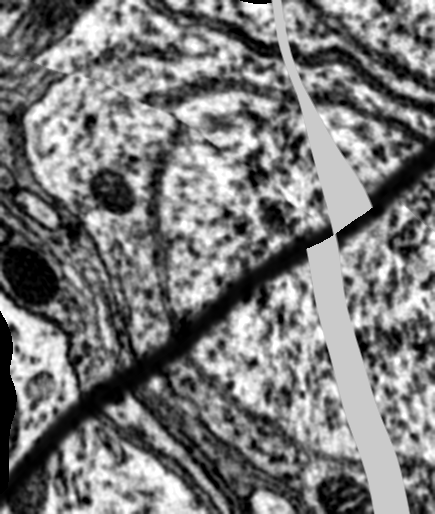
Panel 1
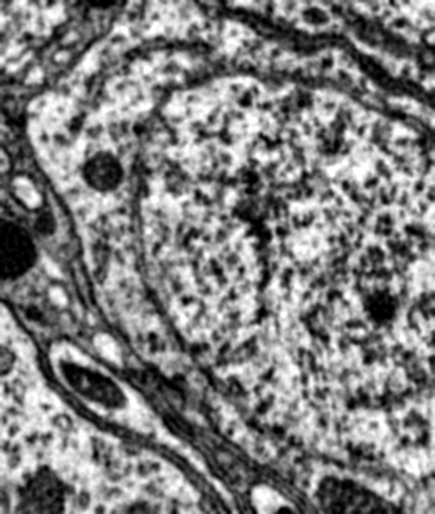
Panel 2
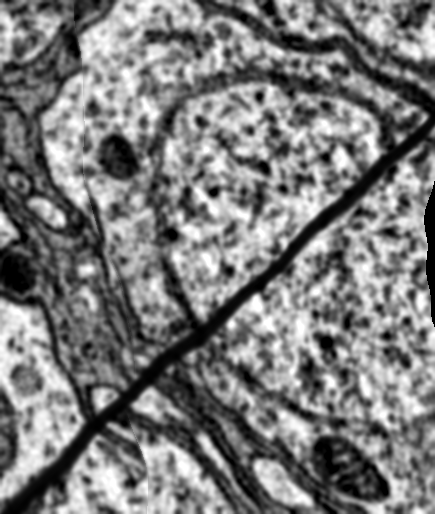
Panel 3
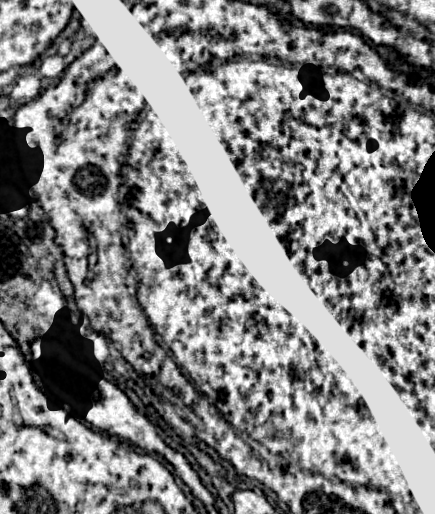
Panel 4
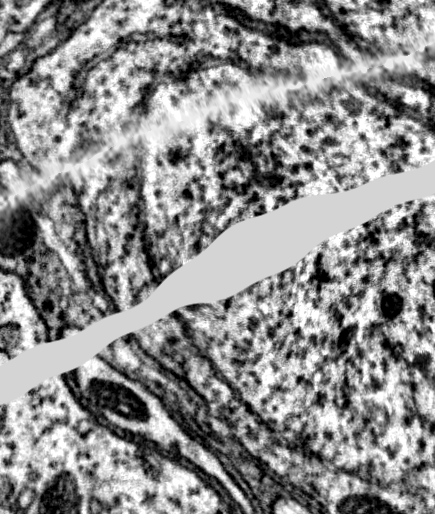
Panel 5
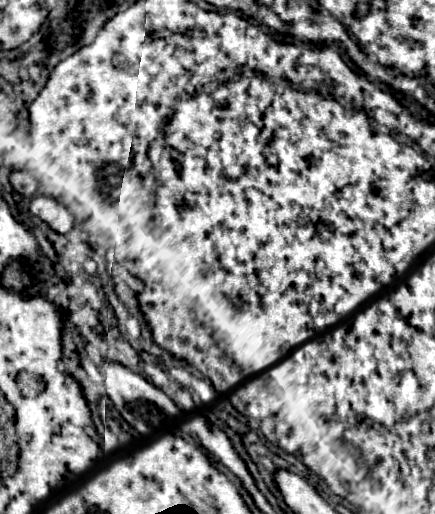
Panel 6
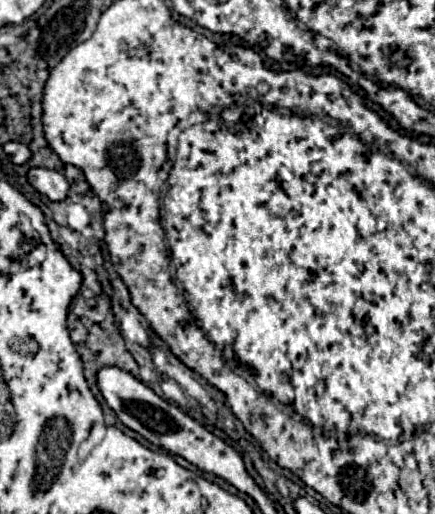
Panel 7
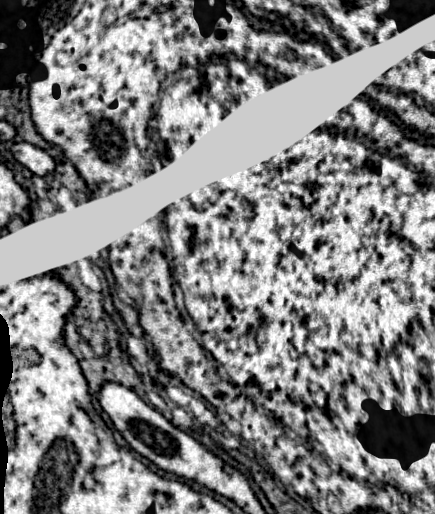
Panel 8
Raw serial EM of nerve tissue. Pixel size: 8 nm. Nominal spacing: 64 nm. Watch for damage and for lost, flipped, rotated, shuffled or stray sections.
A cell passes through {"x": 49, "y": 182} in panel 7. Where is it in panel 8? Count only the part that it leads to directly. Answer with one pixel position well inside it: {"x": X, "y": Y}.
{"x": 37, "y": 160}

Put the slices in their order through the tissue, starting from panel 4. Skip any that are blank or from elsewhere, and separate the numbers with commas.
4, 2, 5, 1, 3, 6, 8, 7

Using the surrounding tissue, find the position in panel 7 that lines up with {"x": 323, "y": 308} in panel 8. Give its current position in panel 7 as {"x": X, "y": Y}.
{"x": 318, "y": 298}

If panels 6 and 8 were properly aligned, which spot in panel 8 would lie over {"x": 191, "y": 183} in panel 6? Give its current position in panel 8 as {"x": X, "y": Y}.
{"x": 194, "y": 208}

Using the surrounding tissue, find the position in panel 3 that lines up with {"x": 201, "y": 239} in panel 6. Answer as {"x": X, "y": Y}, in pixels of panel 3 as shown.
{"x": 209, "y": 245}

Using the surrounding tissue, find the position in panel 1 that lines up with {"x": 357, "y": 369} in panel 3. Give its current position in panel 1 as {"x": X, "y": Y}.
{"x": 395, "y": 394}

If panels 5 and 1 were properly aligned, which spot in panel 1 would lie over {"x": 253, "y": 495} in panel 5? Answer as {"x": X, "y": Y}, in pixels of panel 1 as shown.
{"x": 221, "y": 486}

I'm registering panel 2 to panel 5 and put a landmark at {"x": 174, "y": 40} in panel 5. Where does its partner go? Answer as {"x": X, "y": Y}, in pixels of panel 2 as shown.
{"x": 190, "y": 48}

